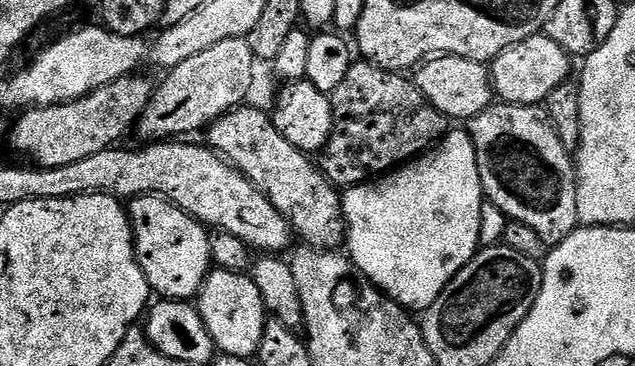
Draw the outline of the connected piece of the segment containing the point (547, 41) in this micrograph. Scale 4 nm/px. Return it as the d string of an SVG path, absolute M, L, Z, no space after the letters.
M535 33L515 45L500 51L491 61L491 78L496 98L502 103L523 103L541 105L564 83L570 82L569 62L571 56L551 37L544 33Z

